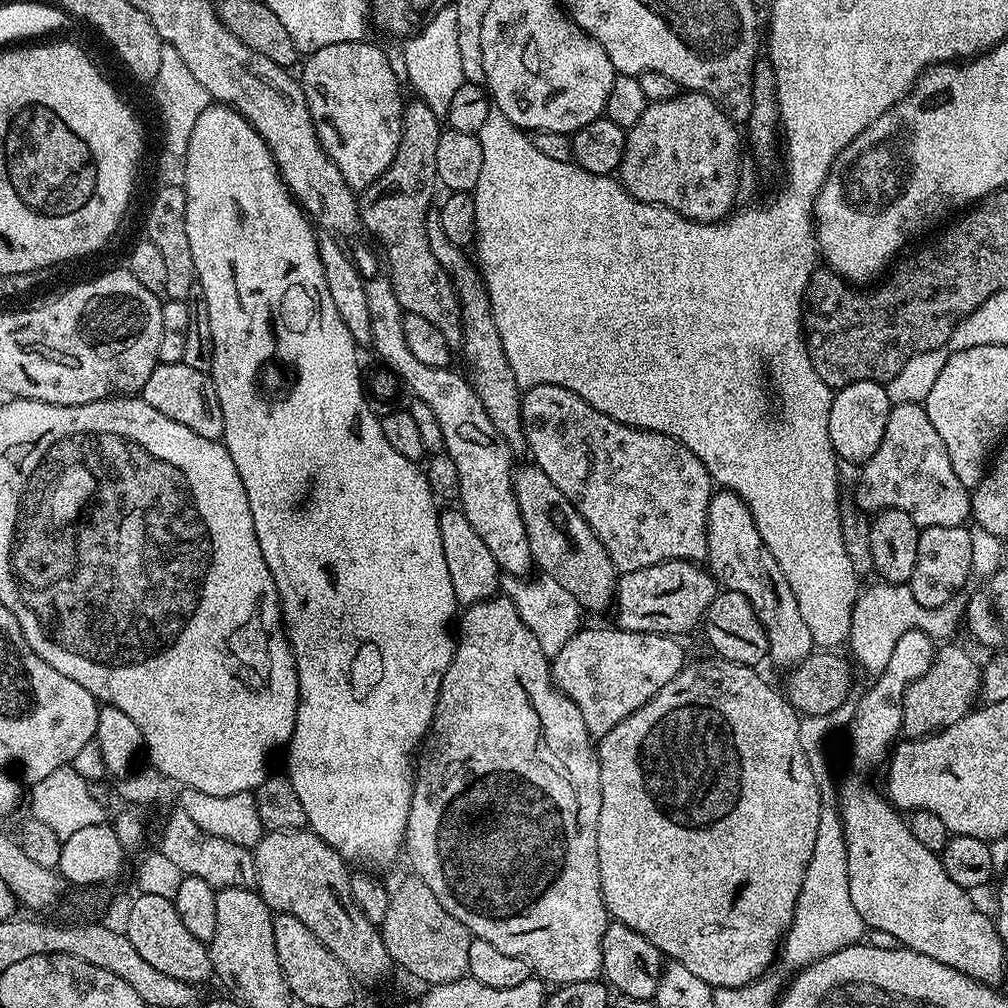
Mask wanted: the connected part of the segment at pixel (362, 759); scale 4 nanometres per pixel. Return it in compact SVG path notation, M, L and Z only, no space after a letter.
M212 102L202 110L194 123L184 160L182 187L186 194L186 238L190 238L190 254L194 254L196 279L204 291L210 318L210 334L214 342L210 375L218 390L218 402L222 402L222 443L230 458L234 458L238 478L242 478L242 486L250 502L250 518L254 518L254 534L258 538L262 558L266 558L266 566L270 566L270 574L280 599L282 627L288 637L288 645L292 648L292 656L296 659L300 697L294 734L286 745L286 775L294 786L294 794L298 794L298 802L302 802L302 810L306 810L307 827L312 833L339 852L344 861L361 860L364 864L384 864L396 855L401 855L404 846L414 783L414 753L421 747L432 727L442 678L450 666L454 651L454 636L448 633L448 627L451 624L453 627L458 605L454 586L450 582L450 570L446 566L446 554L442 550L440 512L436 508L438 500L432 495L428 477L421 465L417 461L402 458L402 454L398 454L398 450L386 442L386 434L382 434L380 416L364 391L362 367L356 361L358 346L354 338L350 338L350 330L346 330L346 322L342 322L330 298L330 290L326 290L326 274L322 270L318 236L312 233L313 225L309 217L296 203L287 184L280 177L276 159L264 139L240 112L226 104Z

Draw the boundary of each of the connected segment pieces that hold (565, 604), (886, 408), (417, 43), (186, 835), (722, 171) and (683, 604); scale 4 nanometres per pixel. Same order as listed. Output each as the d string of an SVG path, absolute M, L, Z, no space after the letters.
M504 574L500 577L500 587L503 595L508 596L510 602L514 602L530 634L538 638L538 646L542 646L544 656L549 658L556 656L558 650L562 650L562 646L566 646L566 642L570 642L570 638L574 638L574 634L580 631L582 609L578 598L574 598L570 590L565 590L560 583L554 582L554 578L550 578L547 574L536 574L531 578Z
M875 380L848 384L833 395L828 427L830 442L837 457L845 465L848 463L863 466L874 454L874 450L878 450L882 434L886 434L886 418L892 406L892 401L888 399L887 387Z
M449 6L436 12L425 25L407 39L405 44L407 46L405 50L402 50L402 55L406 62L407 81L411 82L413 88L417 91L415 92L417 97L424 100L437 116L447 115L455 91L466 82L462 74L462 60L459 57L457 12L455 7Z
M175 810L168 816L164 829L160 832L158 851L170 858L182 871L184 876L202 878L202 882L210 882L217 890L221 888L250 888L256 887L256 857L253 849L243 848L234 842L226 842L226 838L214 838L206 834L183 810Z
M684 90L677 95L671 96L669 100L657 100L649 103L648 109L638 118L638 122L634 122L634 126L627 129L624 137L624 153L620 159L618 169L619 182L623 186L624 191L630 193L634 198L638 198L642 202L661 204L667 208L672 208L678 214L687 217L688 220L695 220L701 223L722 220L733 211L734 205L737 203L736 190L742 180L742 177L740 177L740 140L742 144L742 136L741 133L740 136L736 133L736 128L737 125L734 121L705 92Z
M672 559L655 563L654 566L626 572L619 577L614 622L627 632L682 636L695 624L697 627L719 591L716 578L697 561Z

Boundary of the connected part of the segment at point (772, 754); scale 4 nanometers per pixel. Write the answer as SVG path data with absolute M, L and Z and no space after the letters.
M711 658L712 660L700 660L696 665L685 666L646 706L642 706L634 714L630 714L624 720L619 720L609 728L608 733L599 737L598 755L600 757L600 789L602 790L602 810L598 814L598 870L600 871L600 893L604 899L604 905L608 908L609 917L617 924L630 926L638 934L642 934L650 943L657 948L669 961L686 966L686 970L691 970L693 974L698 974L702 982L706 982L712 989L744 987L752 983L769 971L772 959L776 960L778 949L781 947L785 937L785 932L791 927L792 919L795 916L796 899L802 890L803 879L806 875L806 868L810 863L810 856L814 851L815 839L818 831L819 816L819 792L817 783L814 782L813 771L806 758L806 751L802 748L799 738L799 726L801 717L798 715L787 695L783 691L775 692L762 677L756 673L755 667L746 664L735 664L729 660Z

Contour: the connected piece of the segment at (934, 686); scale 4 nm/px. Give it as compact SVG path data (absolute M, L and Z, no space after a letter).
M955 642L939 645L936 657L930 667L909 685L904 695L902 714L903 735L908 738L930 736L940 732L954 722L958 722L967 712L971 712L980 691L981 665L972 661L972 656Z

